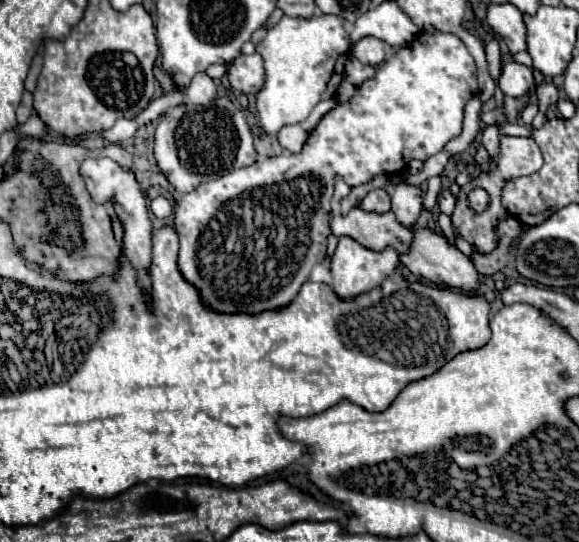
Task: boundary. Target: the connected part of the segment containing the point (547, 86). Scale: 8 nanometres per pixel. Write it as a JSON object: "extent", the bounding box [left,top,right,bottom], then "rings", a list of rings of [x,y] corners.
{"extent":[532,81,560,127],"rings":[[[542,81],[542,83],[536,85],[536,99],[538,99],[538,115],[536,115],[534,123],[532,123],[532,127],[546,121],[548,109],[552,105],[556,105],[558,99],[560,99],[560,89],[552,81]]]}

